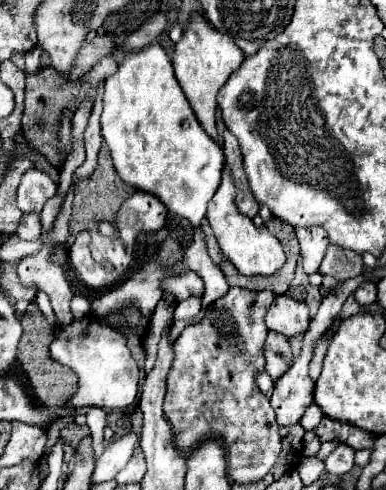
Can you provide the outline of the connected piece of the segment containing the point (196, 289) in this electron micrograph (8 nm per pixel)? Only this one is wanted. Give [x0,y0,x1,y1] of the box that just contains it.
[164,272,204,302]

